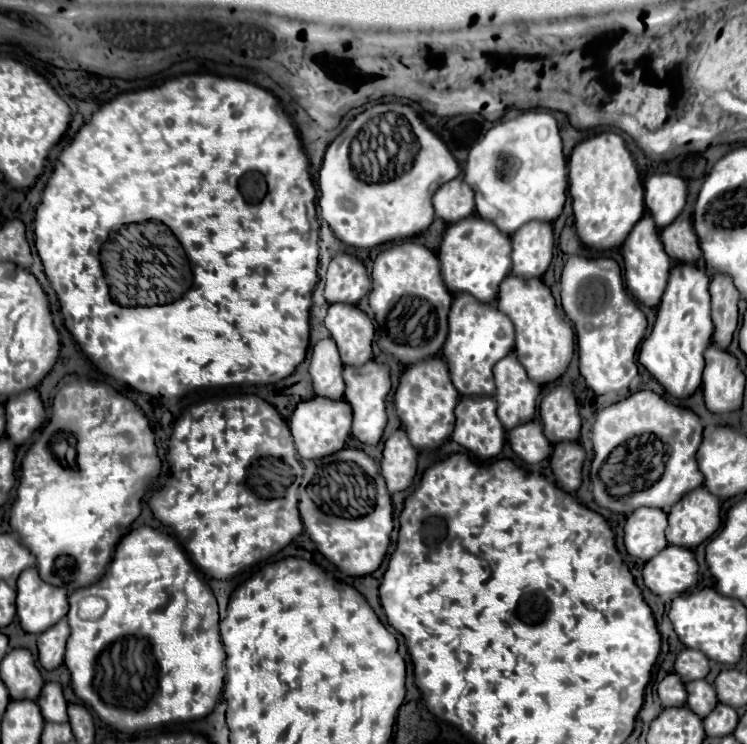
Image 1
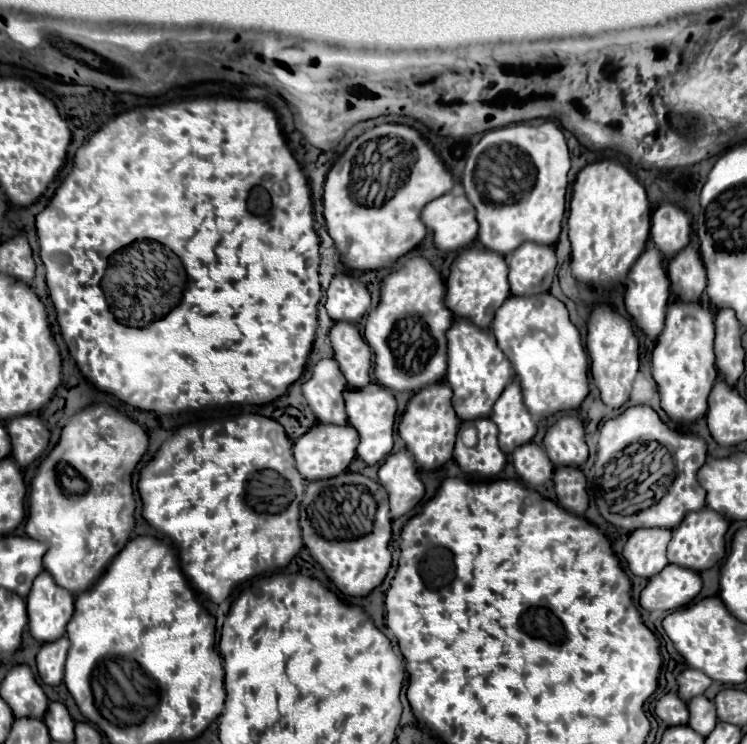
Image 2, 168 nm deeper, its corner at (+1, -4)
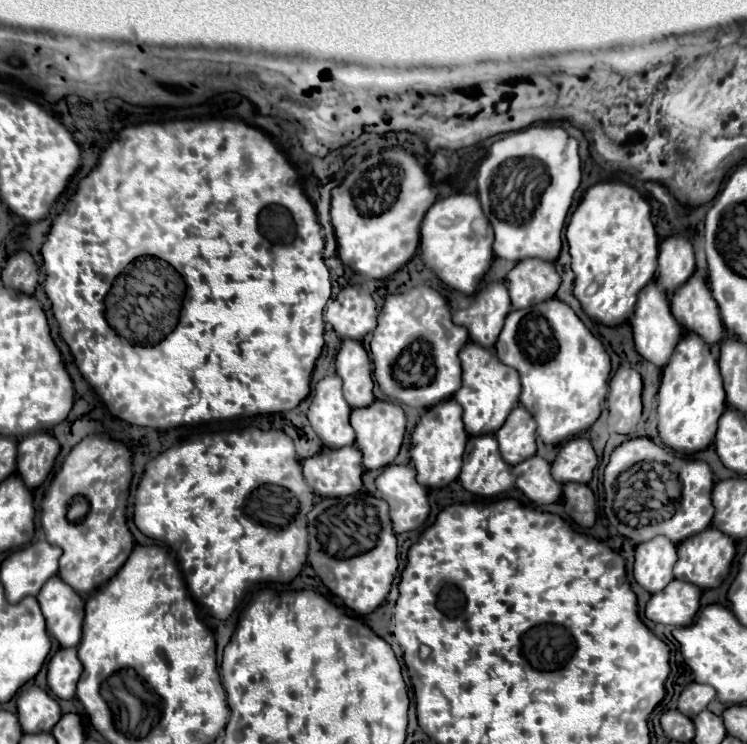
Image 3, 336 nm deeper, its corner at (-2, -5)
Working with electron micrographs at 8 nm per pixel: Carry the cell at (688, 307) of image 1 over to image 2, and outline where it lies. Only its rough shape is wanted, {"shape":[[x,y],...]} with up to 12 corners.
{"shape":[[679,298],[651,352],[661,408],[707,410],[717,378],[713,314]]}

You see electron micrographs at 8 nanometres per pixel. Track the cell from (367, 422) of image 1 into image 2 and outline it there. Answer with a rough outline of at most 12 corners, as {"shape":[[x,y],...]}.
{"shape":[[371,382],[343,392],[357,456],[381,462],[393,448],[397,402]]}

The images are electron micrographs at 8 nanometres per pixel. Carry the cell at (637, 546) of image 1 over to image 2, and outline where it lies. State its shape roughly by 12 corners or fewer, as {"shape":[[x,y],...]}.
{"shape":[[637,528],[623,556],[635,576],[651,578],[667,564],[671,530]]}

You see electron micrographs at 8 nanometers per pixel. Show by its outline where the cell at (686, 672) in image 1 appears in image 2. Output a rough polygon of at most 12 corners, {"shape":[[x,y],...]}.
{"shape":[[695,668],[677,676],[679,696],[685,702],[703,694],[711,678]]}

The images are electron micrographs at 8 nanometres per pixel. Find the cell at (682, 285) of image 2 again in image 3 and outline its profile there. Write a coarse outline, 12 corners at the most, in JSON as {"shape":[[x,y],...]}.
{"shape":[[688,279],[670,309],[710,349],[722,343],[720,311],[704,281]]}

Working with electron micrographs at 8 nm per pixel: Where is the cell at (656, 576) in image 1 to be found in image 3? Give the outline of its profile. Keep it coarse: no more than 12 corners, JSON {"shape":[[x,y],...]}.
{"shape":[[674,579],[650,597],[646,617],[686,627],[702,591]]}

